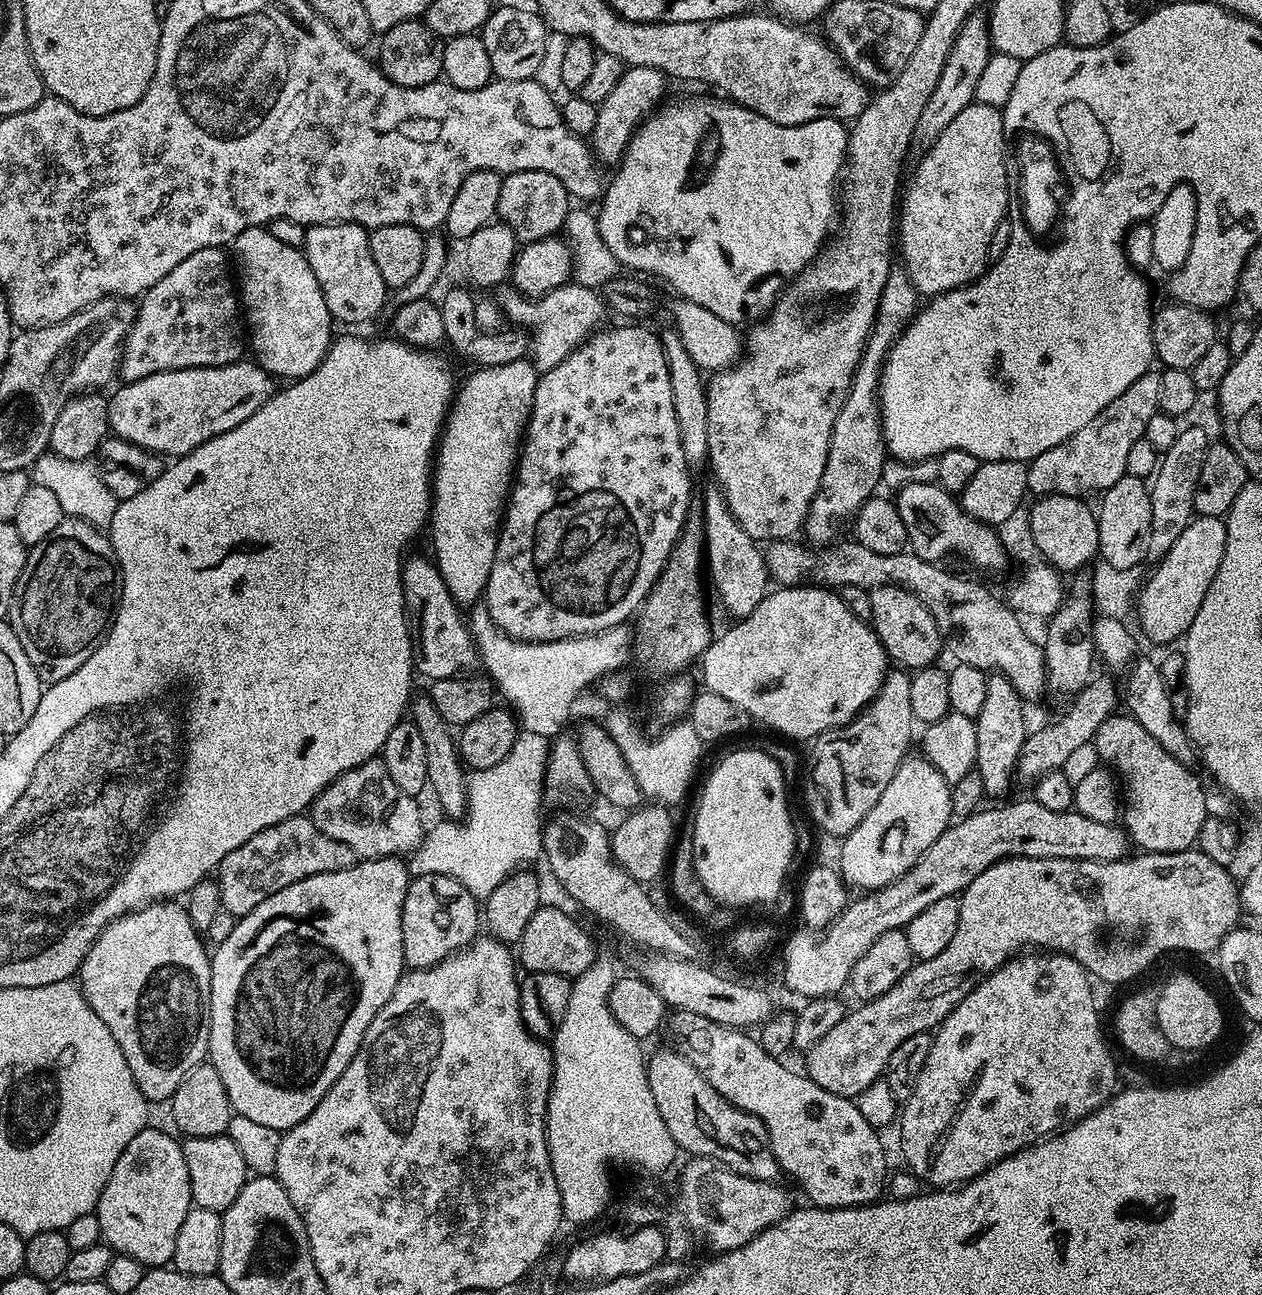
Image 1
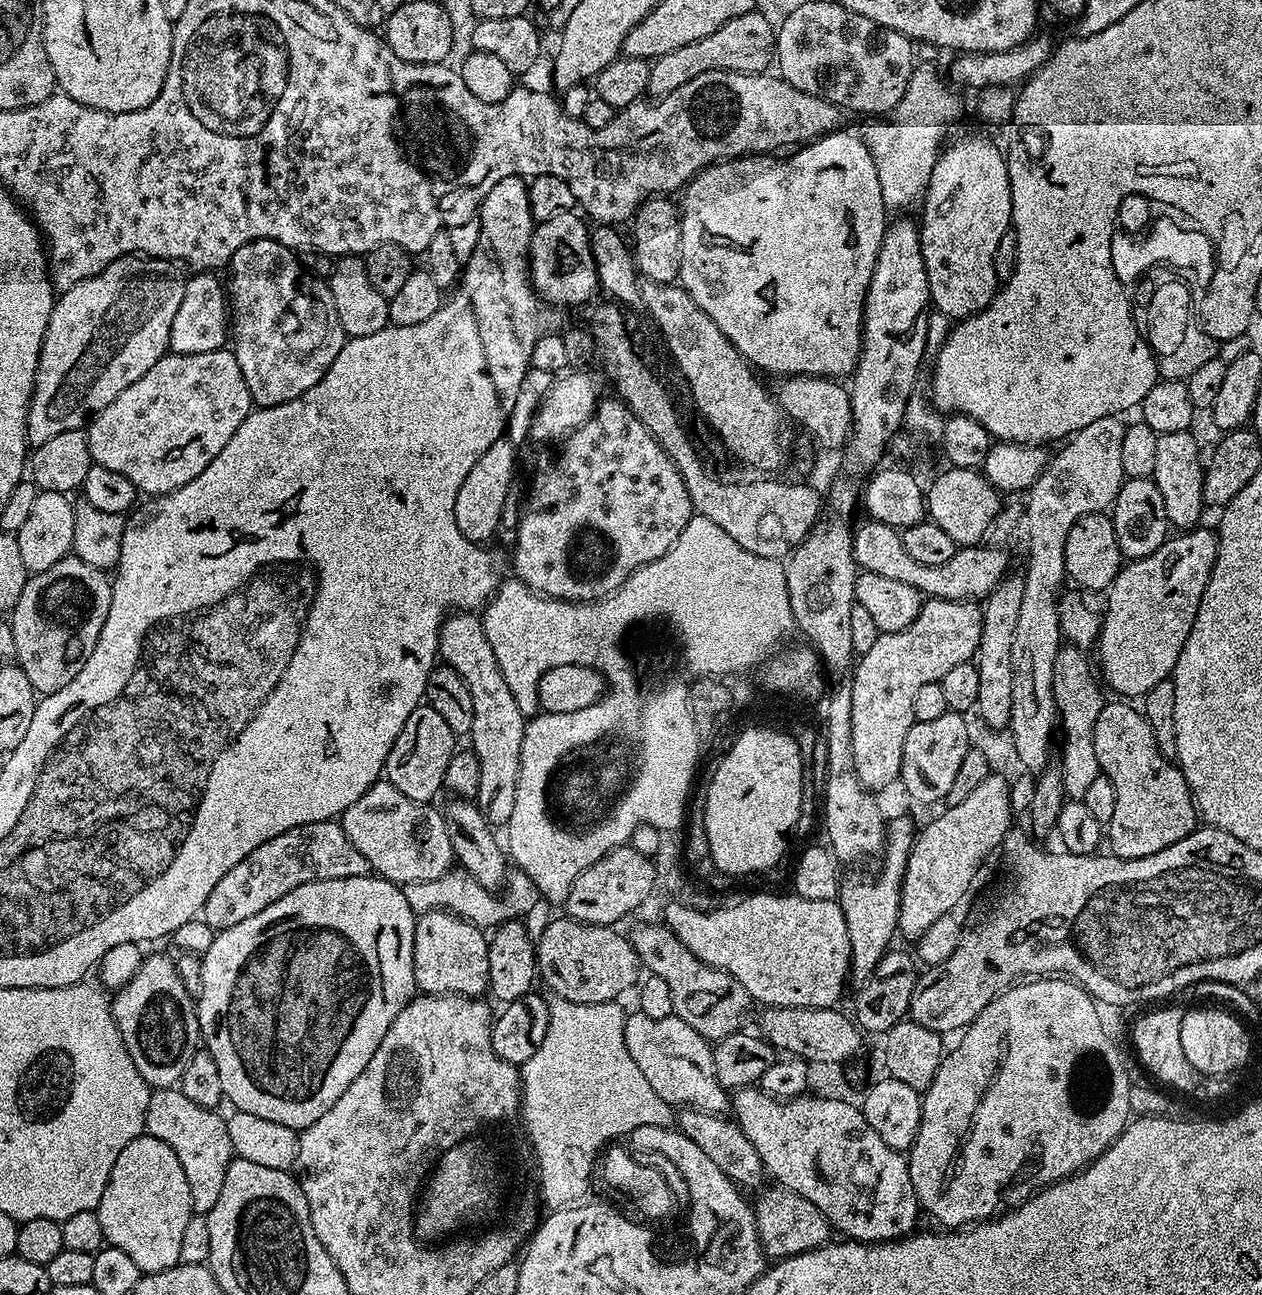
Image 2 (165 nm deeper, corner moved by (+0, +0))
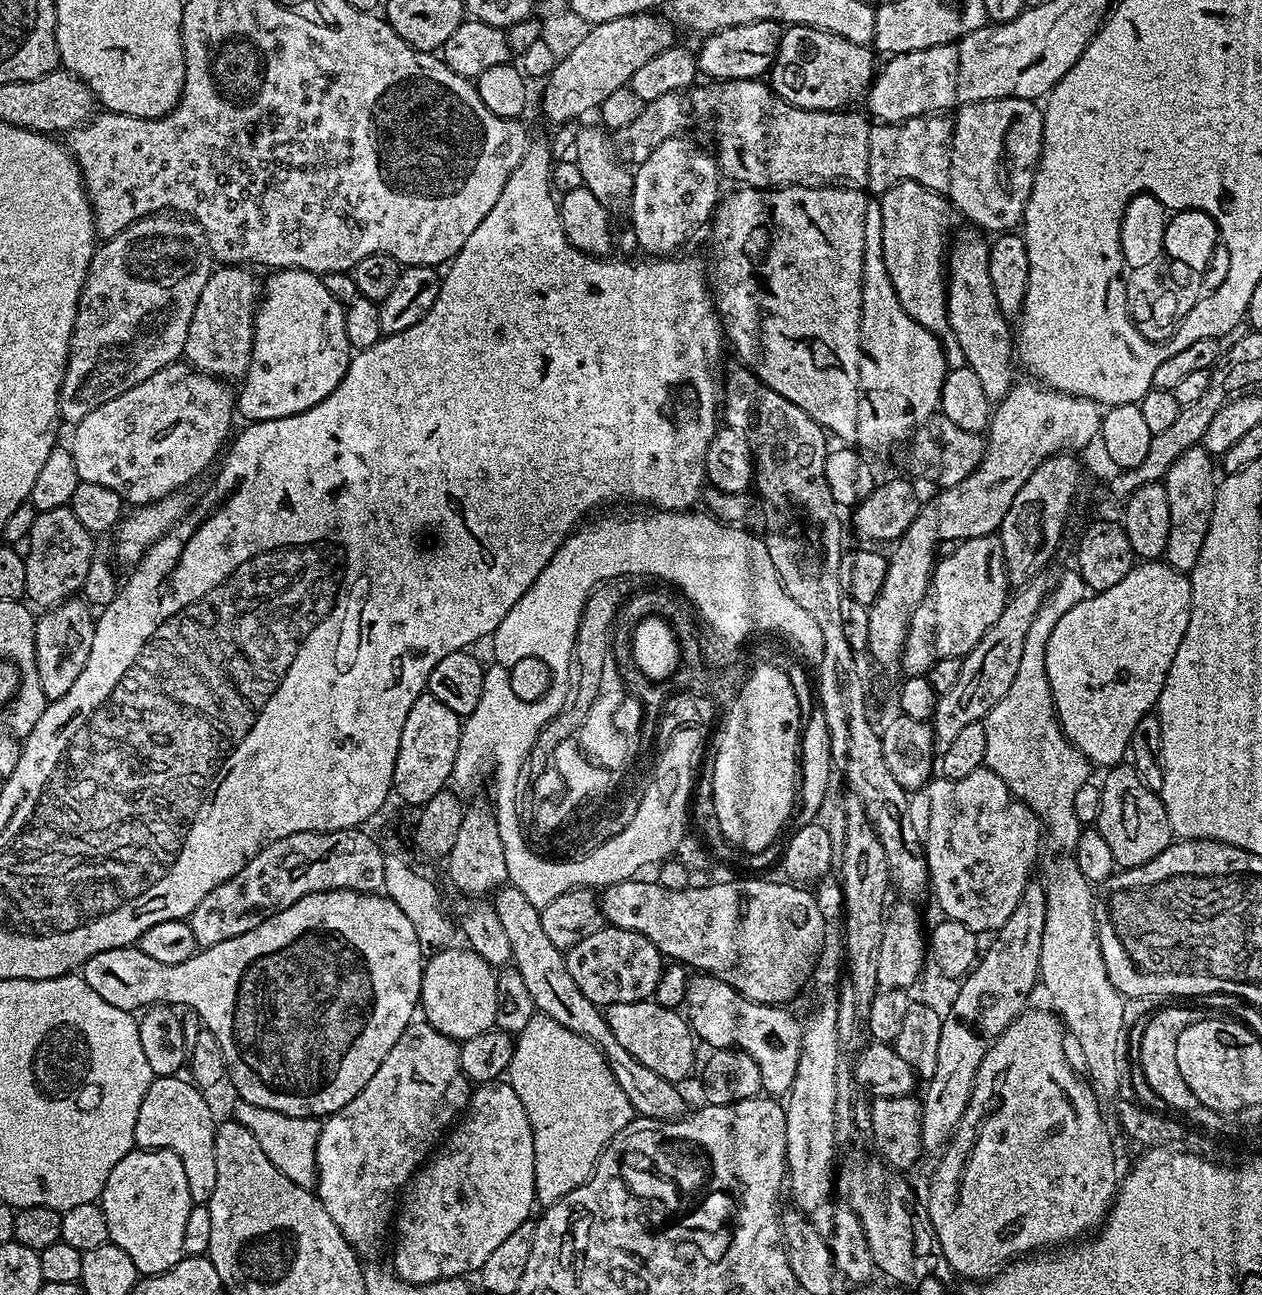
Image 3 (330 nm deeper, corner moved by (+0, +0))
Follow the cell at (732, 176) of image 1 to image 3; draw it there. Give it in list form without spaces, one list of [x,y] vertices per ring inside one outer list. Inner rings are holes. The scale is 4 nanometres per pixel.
[[[791,184],[789,188],[750,188],[747,186],[737,187],[737,192],[732,192],[723,197],[716,206],[716,211],[710,221],[710,229],[712,228],[712,264],[710,260],[710,291],[714,297],[716,311],[723,317],[724,335],[730,348],[733,348],[738,355],[741,356],[743,363],[751,368],[752,373],[756,375],[760,381],[766,386],[770,386],[770,390],[774,390],[778,394],[782,394],[782,398],[786,398],[790,402],[794,402],[794,406],[798,406],[806,414],[810,414],[810,418],[814,418],[814,422],[818,422],[825,433],[831,434],[833,437],[841,436],[848,446],[855,446],[857,449],[868,452],[888,452],[895,444],[907,441],[916,429],[922,427],[932,416],[937,415],[940,406],[940,395],[942,394],[942,382],[946,378],[950,367],[950,361],[947,360],[946,349],[942,343],[941,337],[935,336],[930,330],[926,330],[922,326],[918,326],[918,322],[914,322],[914,318],[910,318],[910,314],[906,314],[906,310],[902,310],[902,302],[898,302],[898,294],[894,294],[894,286],[888,277],[888,271],[884,265],[884,255],[880,249],[880,210],[877,201],[873,199],[869,193],[855,186],[813,186],[812,184]]]

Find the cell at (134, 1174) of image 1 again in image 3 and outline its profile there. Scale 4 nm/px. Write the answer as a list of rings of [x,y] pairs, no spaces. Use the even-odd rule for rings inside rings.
[[[136,1148],[127,1152],[118,1166],[110,1170],[98,1203],[102,1214],[106,1214],[109,1241],[133,1260],[141,1277],[162,1274],[184,1259],[182,1238],[193,1202],[178,1154],[165,1148]]]

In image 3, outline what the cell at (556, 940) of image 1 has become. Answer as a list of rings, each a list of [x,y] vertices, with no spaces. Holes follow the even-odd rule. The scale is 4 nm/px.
[[[611,926],[598,929],[567,949],[564,961],[578,990],[582,990],[582,994],[586,994],[586,998],[590,998],[590,1002],[597,1006],[651,998],[658,986],[660,971],[665,966],[660,951],[654,942],[650,942],[650,938]]]

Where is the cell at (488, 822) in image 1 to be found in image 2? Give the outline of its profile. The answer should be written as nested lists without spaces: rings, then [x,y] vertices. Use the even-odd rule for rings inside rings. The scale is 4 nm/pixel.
[[[451,869],[442,878],[432,879],[426,883],[408,883],[403,885],[404,897],[418,914],[443,908],[452,911],[464,920],[470,921],[481,930],[490,930],[507,920],[521,919],[530,913],[540,903],[540,895],[537,887],[530,881],[525,872],[513,871],[506,880],[501,891],[502,898],[496,896],[491,889],[474,882],[471,875],[459,869]]]

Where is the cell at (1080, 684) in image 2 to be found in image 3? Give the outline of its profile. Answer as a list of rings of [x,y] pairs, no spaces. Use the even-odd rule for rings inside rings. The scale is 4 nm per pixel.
[[[1044,616],[1034,618],[1026,634],[1013,685],[994,710],[985,714],[982,721],[986,730],[984,767],[998,774],[1013,794],[1034,809],[1047,835],[1048,832],[1052,835],[1057,853],[1068,854],[1075,849],[1082,831],[1074,810],[1074,798],[1078,798],[1078,790],[1093,779],[1094,768],[1066,739],[1056,718],[1053,692],[1046,676],[1045,648],[1051,633],[1052,627],[1044,627]]]

